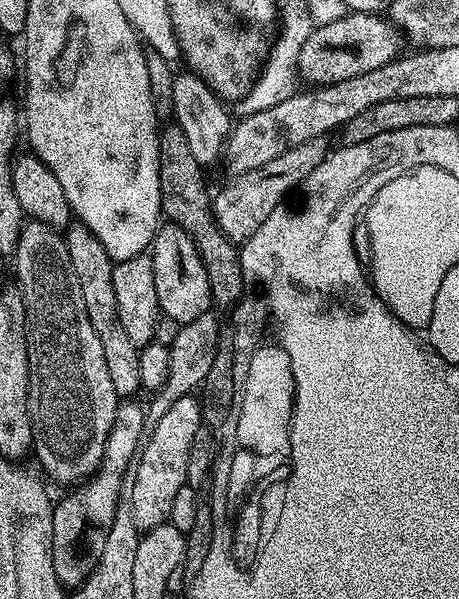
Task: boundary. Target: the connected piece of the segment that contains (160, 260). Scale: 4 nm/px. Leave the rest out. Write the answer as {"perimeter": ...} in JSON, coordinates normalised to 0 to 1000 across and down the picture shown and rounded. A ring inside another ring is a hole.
{"perimeter":[[[357,372],[340,384],[340,397],[327,411],[327,427],[336,439],[336,486],[344,486],[351,524],[386,544],[429,536],[442,523],[464,514],[466,494],[449,446],[434,429],[434,416],[423,399],[397,379]]]}

